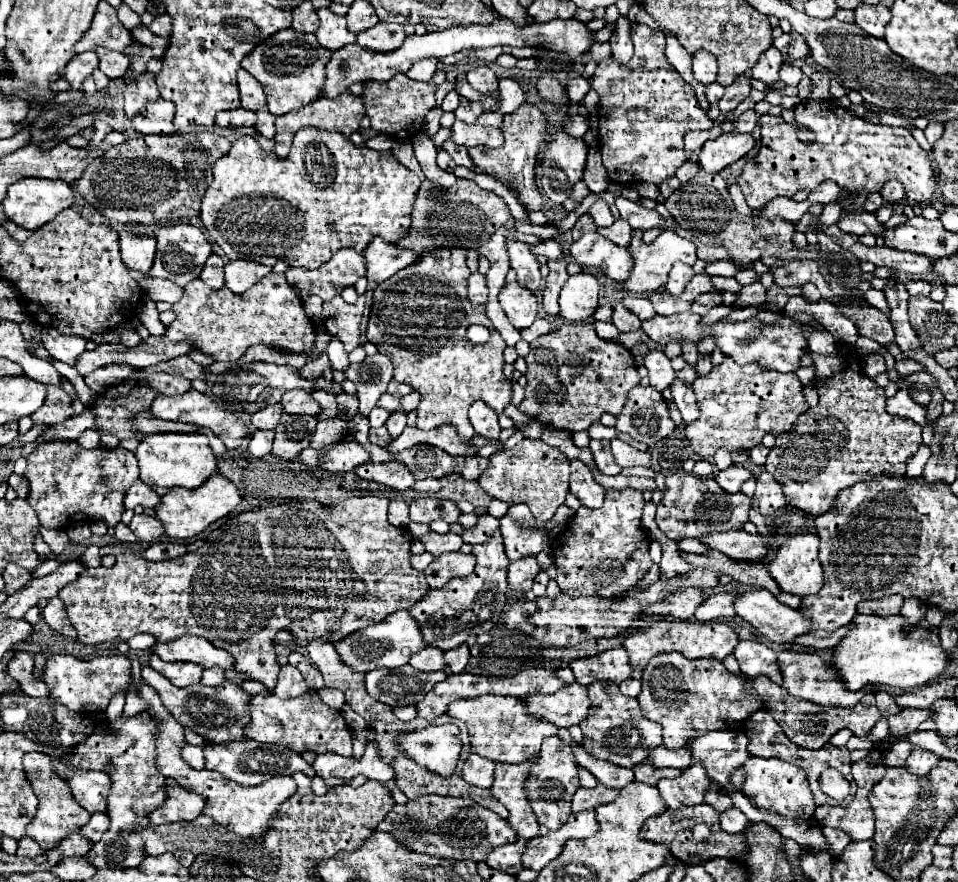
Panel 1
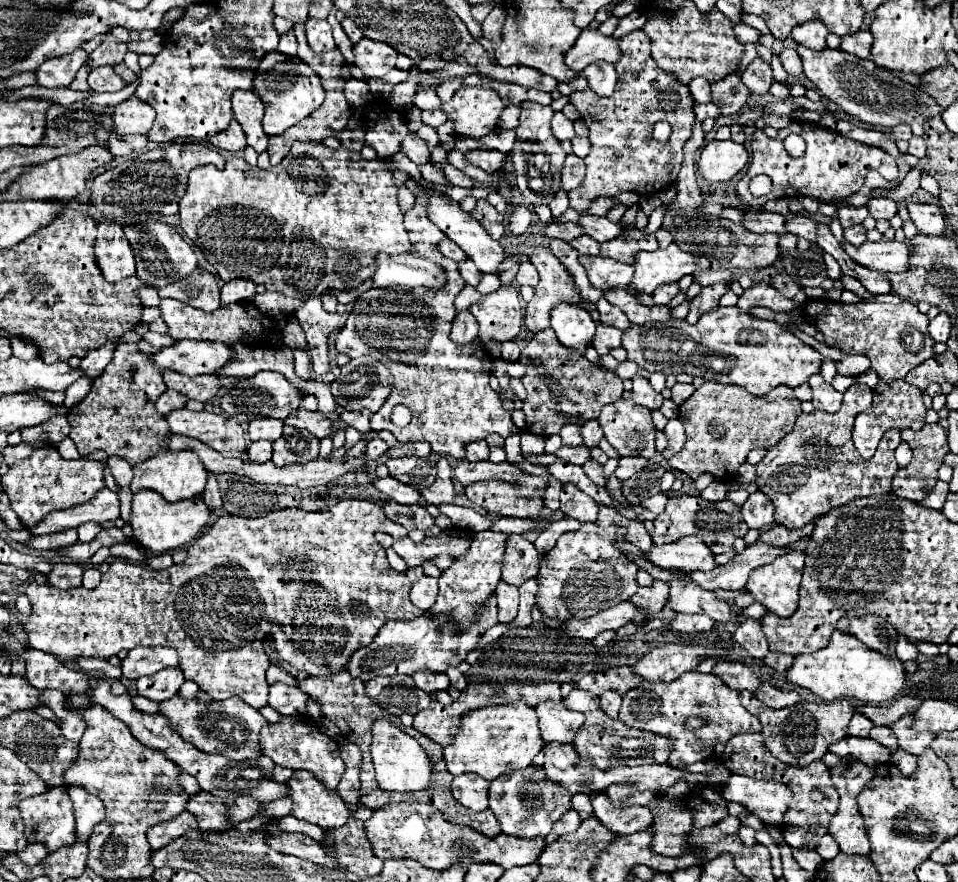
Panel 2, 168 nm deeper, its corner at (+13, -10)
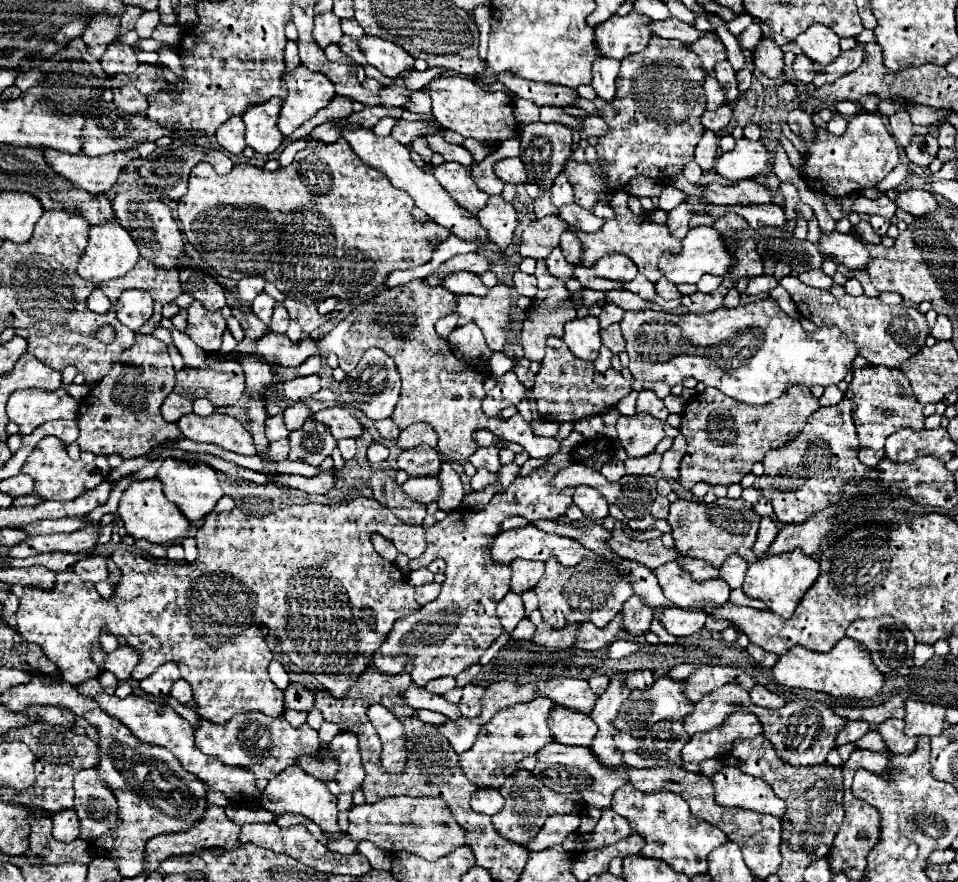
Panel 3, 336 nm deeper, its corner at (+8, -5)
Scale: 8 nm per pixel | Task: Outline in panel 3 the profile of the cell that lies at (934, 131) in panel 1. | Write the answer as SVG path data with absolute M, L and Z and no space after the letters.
M926 134L926 136L912 136L910 144L904 148L908 162L916 164L920 168L930 166L930 162L936 158L938 150L940 150L938 140L934 136L930 136L930 134Z

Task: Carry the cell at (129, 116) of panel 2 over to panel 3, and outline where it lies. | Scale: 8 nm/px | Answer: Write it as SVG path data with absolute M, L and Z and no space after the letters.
M126 84L126 86L120 86L120 88L112 88L114 92L114 104L118 108L122 108L124 112L130 112L130 114L144 114L146 112L146 96L140 94L132 84Z

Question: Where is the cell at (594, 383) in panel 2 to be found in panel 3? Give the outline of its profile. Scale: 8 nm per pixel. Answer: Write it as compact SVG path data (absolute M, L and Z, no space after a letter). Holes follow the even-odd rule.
M552 338L546 348L546 356L542 360L542 368L536 374L536 384L532 392L542 418L558 420L558 422L564 422L564 420L578 422L582 418L602 414L614 408L624 396L632 392L632 386L630 386L630 380L626 380L614 368L608 368L604 374L596 372L592 362L578 360L562 340ZM554 344L560 344L560 346L554 346Z

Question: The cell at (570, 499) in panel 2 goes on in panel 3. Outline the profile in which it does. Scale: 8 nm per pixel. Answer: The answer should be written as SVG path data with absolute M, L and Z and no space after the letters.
M576 486L574 504L584 512L584 516L592 520L602 520L608 516L608 502L598 490L590 486Z

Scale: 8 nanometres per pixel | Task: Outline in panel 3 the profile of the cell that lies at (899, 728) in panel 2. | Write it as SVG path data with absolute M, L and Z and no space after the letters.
M894 718L894 720L886 720L886 722L870 728L870 730L878 730L878 734L882 736L888 752L892 752L892 754L906 754L908 756L916 748L916 738L906 736L902 732L904 730L902 724L904 724L904 720L896 720Z

